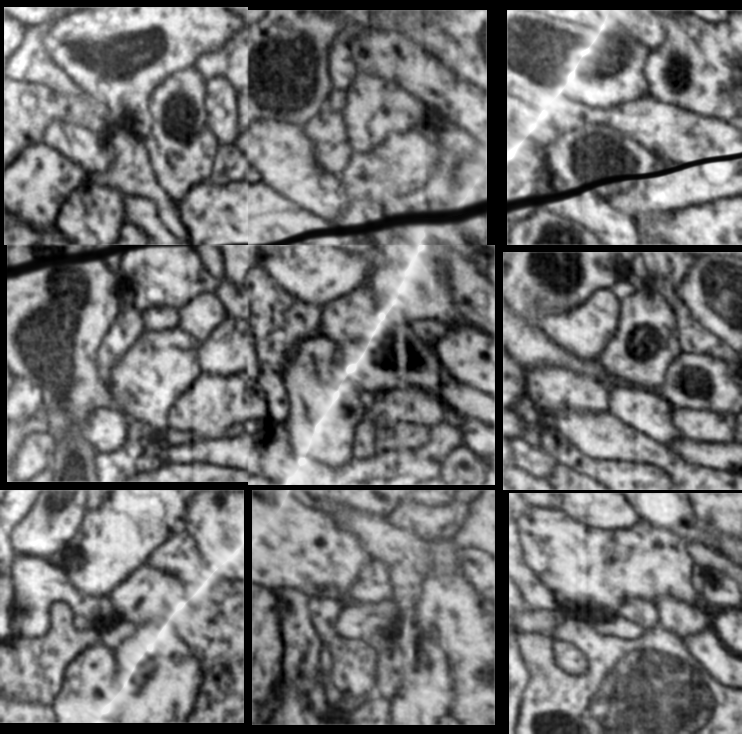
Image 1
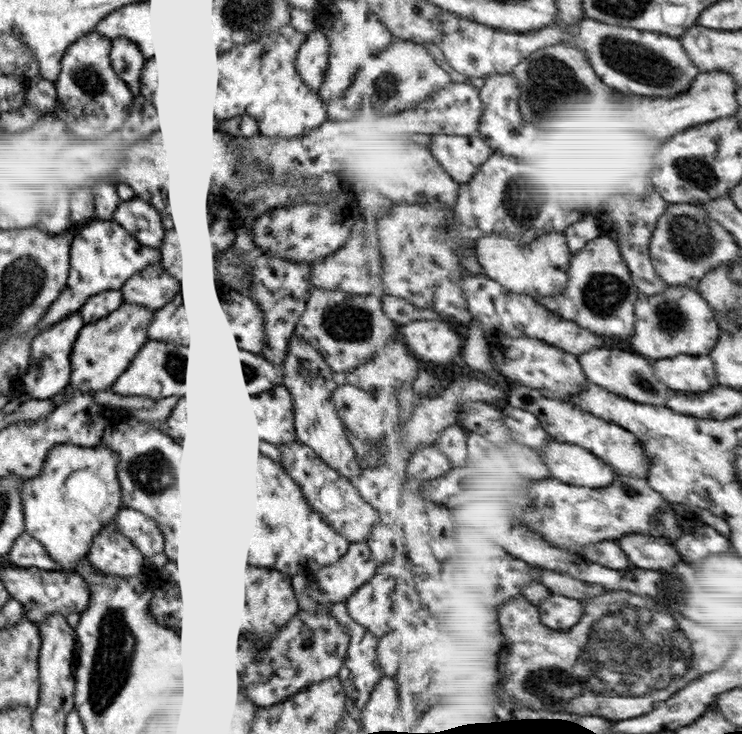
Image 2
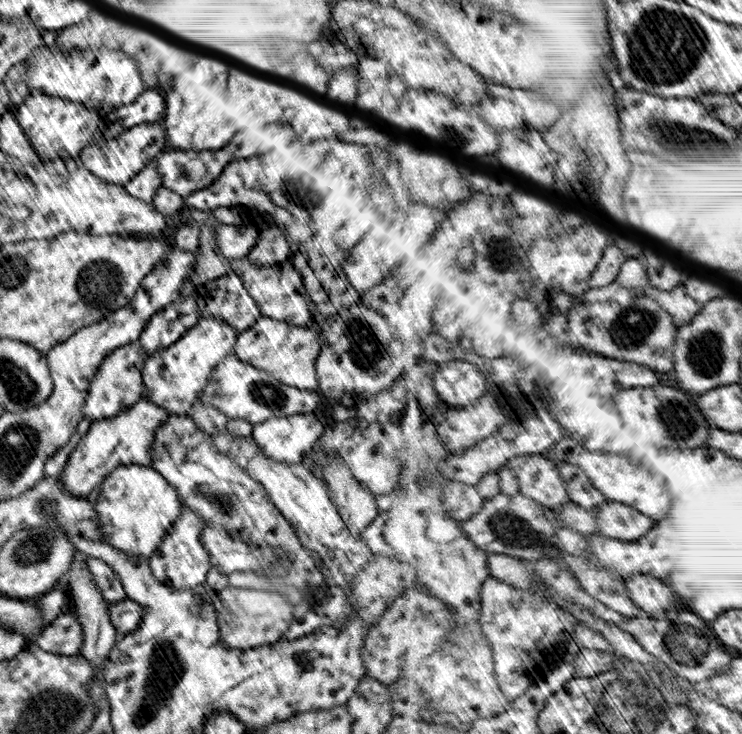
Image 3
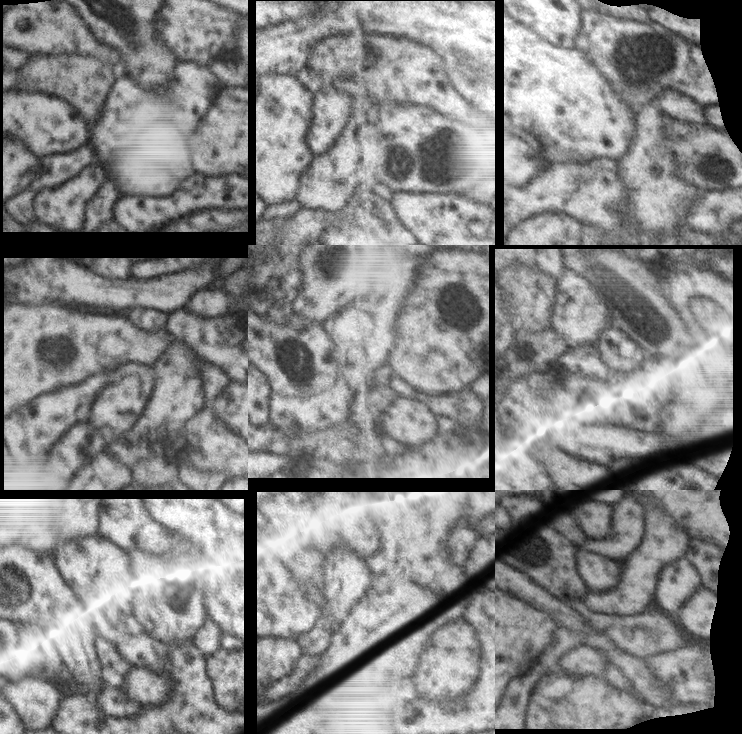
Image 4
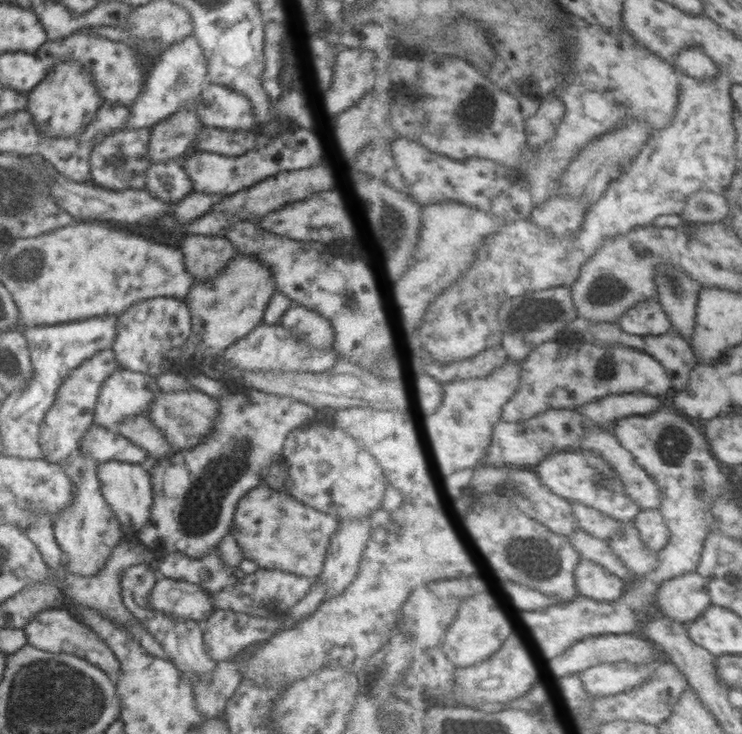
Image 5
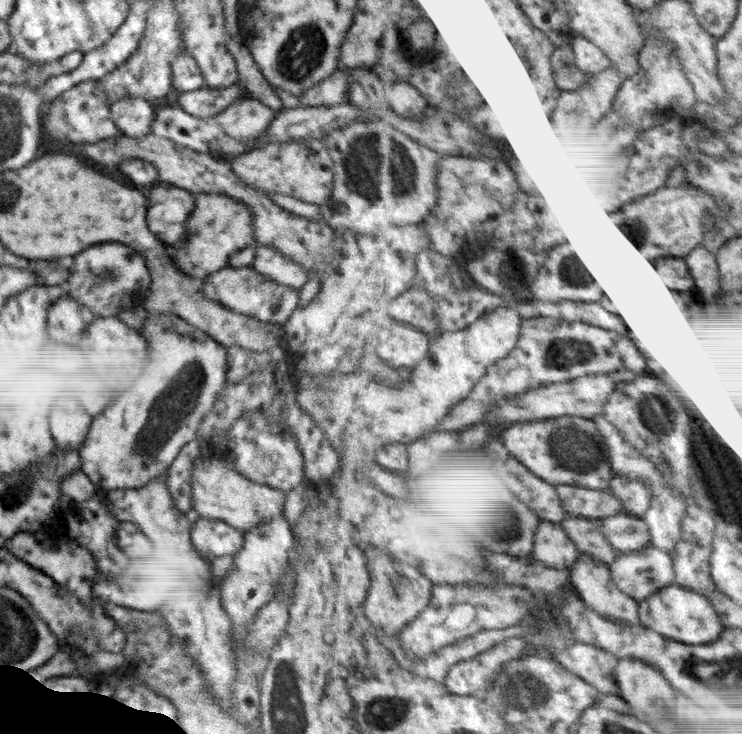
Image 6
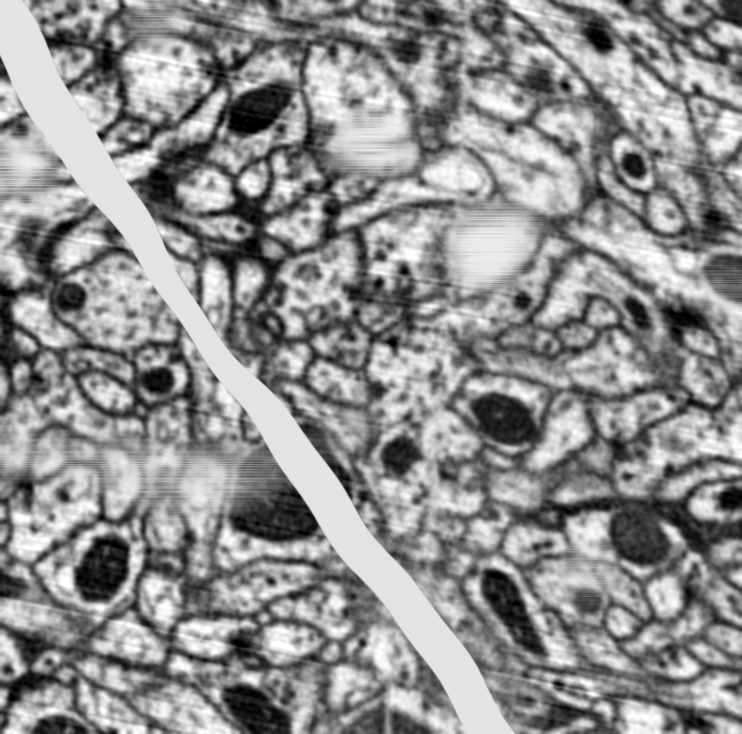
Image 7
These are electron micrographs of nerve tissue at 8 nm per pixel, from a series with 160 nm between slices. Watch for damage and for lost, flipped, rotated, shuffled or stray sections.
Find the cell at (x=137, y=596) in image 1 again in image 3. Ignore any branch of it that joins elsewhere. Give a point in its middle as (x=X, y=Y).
(x=179, y=562)

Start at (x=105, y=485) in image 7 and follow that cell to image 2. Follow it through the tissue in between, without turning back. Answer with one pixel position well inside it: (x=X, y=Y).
(x=78, y=493)

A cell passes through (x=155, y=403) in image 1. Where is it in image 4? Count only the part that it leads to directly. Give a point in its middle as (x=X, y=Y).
(x=178, y=393)

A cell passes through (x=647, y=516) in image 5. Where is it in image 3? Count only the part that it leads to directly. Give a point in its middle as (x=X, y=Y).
(x=659, y=553)

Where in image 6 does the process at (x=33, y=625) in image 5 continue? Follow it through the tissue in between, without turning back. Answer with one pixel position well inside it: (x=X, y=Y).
(x=62, y=613)

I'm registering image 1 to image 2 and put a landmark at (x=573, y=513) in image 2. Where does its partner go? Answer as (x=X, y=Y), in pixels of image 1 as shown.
(x=601, y=556)

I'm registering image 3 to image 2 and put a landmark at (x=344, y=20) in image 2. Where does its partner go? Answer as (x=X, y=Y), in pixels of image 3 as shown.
(x=366, y=73)

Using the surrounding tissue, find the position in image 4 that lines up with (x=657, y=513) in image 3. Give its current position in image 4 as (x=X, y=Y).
(x=614, y=504)

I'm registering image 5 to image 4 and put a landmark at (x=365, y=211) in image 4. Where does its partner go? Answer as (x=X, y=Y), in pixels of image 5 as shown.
(x=375, y=177)

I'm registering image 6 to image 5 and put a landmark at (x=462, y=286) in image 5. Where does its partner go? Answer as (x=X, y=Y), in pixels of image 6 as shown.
(x=461, y=242)

